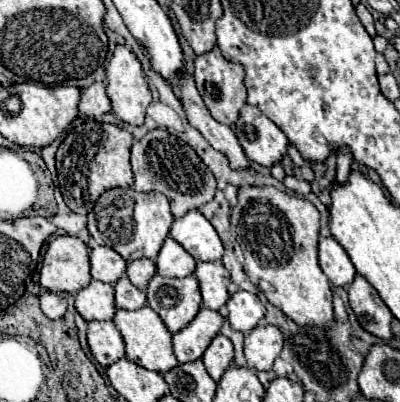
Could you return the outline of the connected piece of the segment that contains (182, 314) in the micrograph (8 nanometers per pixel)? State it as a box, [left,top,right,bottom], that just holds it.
[146,275,202,333]

